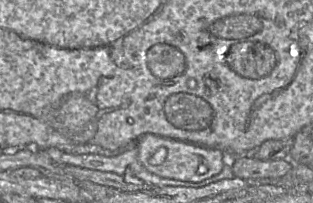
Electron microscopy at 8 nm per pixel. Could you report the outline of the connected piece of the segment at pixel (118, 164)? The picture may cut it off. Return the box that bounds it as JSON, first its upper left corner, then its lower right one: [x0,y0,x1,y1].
[38,146,193,187]

